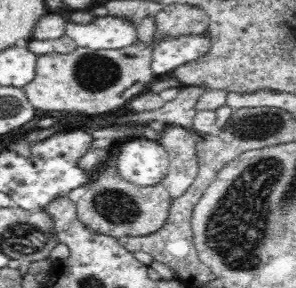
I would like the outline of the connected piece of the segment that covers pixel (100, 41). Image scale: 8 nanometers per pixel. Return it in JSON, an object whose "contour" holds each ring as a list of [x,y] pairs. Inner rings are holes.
{"contour":[[[95,17],[85,21],[84,24],[78,25],[68,21],[65,30],[65,35],[69,37],[78,47],[85,47],[92,51],[107,51],[107,49],[125,49],[125,47],[133,47],[139,43],[137,36],[136,26],[137,24],[121,17],[108,17],[102,20],[98,20]]]}

